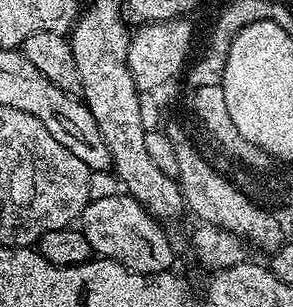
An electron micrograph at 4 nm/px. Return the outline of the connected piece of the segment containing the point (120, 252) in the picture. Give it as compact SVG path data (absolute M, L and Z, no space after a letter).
M96 194L83 211L81 230L96 256L112 259L130 271L156 275L172 270L176 265L171 239L162 231L160 220L147 212L133 196Z

